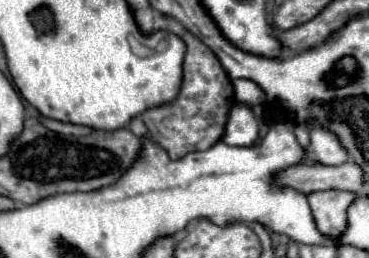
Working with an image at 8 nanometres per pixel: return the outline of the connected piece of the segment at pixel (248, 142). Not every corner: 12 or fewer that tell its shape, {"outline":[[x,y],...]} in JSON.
{"outline":[[233,105],[221,141],[251,147],[259,127],[251,107]]}

